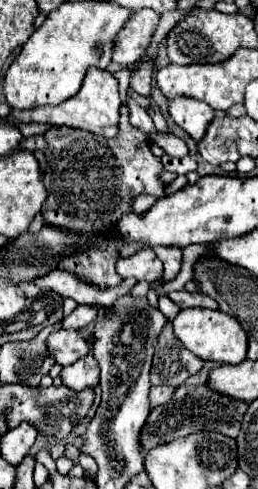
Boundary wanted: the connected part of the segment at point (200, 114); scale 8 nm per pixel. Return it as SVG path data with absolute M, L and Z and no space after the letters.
M175 97L175 101L169 101L169 115L173 121L183 127L195 141L199 141L211 119L215 117L213 109L205 101L195 101L191 97Z

